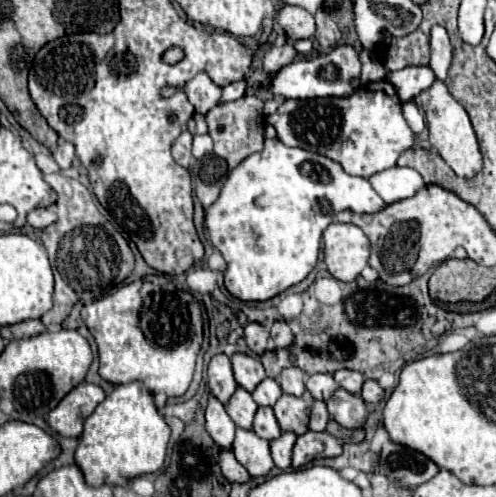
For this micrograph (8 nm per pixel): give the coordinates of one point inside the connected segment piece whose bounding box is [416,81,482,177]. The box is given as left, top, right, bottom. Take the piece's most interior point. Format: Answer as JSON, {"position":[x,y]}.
{"position":[451,134]}

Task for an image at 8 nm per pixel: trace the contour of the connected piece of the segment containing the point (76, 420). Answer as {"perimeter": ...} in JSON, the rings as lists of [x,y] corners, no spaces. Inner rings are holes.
{"perimeter":[[[82,383],[74,387],[60,403],[54,407],[46,421],[52,431],[64,435],[64,437],[80,437],[84,431],[86,417],[92,415],[92,411],[104,401],[104,391],[98,385]]]}

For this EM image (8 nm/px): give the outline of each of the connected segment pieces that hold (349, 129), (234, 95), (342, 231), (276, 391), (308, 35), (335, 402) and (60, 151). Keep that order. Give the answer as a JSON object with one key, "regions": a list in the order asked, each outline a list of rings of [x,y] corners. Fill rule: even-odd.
{"regions":[[[[386,79],[362,85],[348,97],[320,97],[320,99],[302,99],[302,101],[286,99],[278,107],[276,113],[266,117],[266,123],[270,123],[276,129],[278,139],[284,145],[300,147],[306,151],[316,151],[316,153],[340,163],[348,175],[358,175],[358,177],[366,177],[366,179],[374,173],[394,167],[400,153],[414,145],[414,133],[408,127],[406,119],[402,117],[402,103],[398,101],[394,85],[390,85]]],[[[246,80],[238,81],[227,85],[223,89],[220,103],[235,101],[245,94]]],[[[330,223],[324,231],[324,263],[338,281],[354,281],[368,265],[370,241],[352,223]]],[[[266,377],[266,379],[254,389],[254,393],[252,393],[254,401],[256,401],[260,407],[272,407],[272,405],[280,399],[280,395],[282,395],[280,385],[278,385],[274,379],[268,379],[268,377]]],[[[284,5],[278,13],[278,23],[282,25],[288,39],[292,39],[292,41],[312,39],[316,33],[314,17],[310,13],[306,13],[306,9],[302,9],[302,7]]],[[[336,389],[334,397],[330,397],[326,405],[328,405],[332,419],[346,429],[358,429],[366,423],[368,409],[360,395],[352,395],[344,389]]],[[[60,143],[52,155],[54,155],[54,161],[60,165],[60,169],[68,169],[72,159],[74,159],[74,145],[72,143]]]]}

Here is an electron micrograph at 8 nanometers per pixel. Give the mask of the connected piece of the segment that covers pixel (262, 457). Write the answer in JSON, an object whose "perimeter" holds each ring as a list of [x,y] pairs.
{"perimeter":[[[236,429],[234,455],[252,477],[266,477],[274,467],[270,457],[270,443],[262,441],[254,431]]]}

